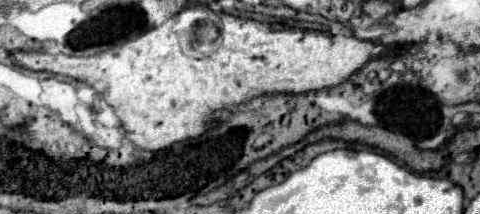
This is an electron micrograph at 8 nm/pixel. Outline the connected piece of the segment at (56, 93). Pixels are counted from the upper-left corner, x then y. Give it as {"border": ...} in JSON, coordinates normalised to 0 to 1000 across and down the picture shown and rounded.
{"border":[[[117,364],[88,374],[88,486],[154,589],[154,402]]]}

